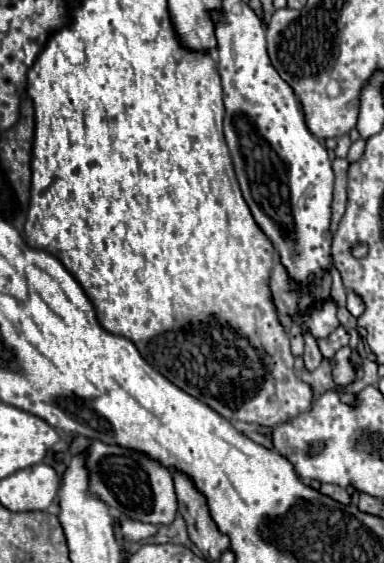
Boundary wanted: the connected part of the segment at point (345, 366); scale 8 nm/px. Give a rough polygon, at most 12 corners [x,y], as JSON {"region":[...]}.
{"region":[[352,348],[335,353],[333,379],[340,386],[355,381],[355,367],[350,362]]}

